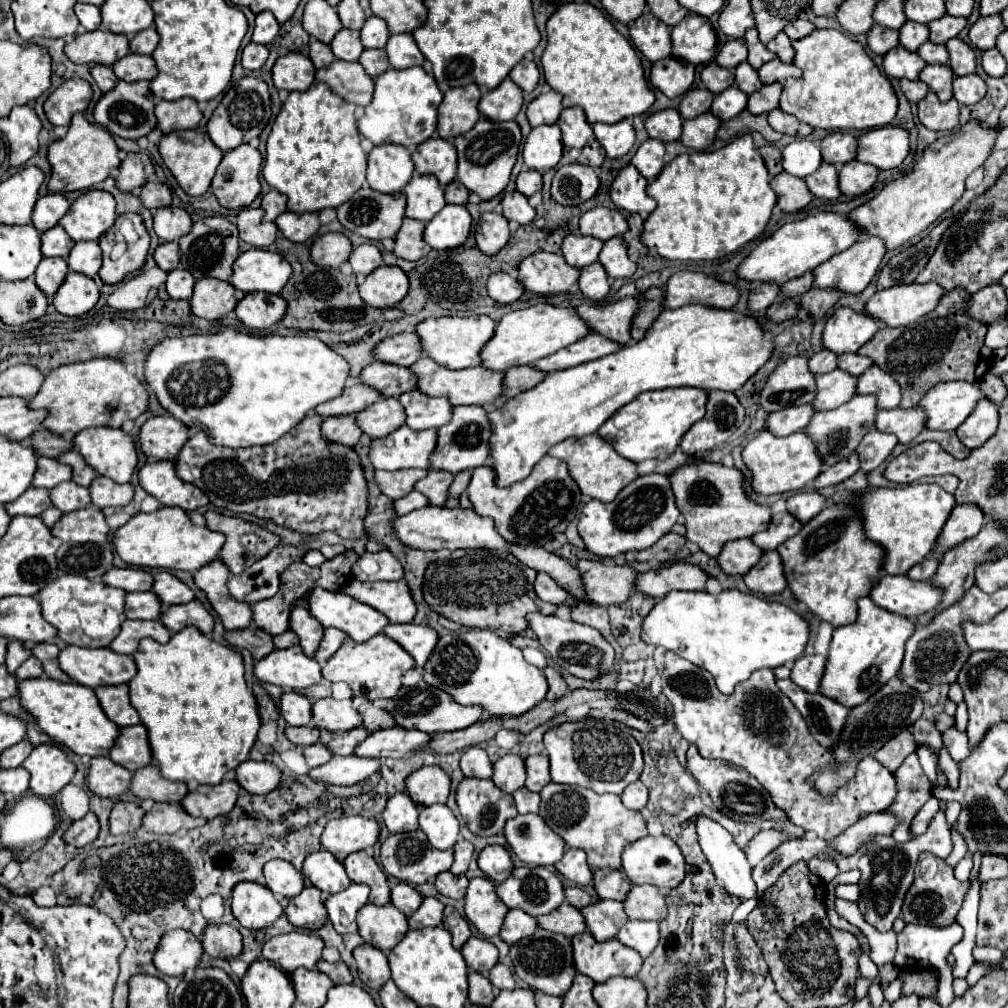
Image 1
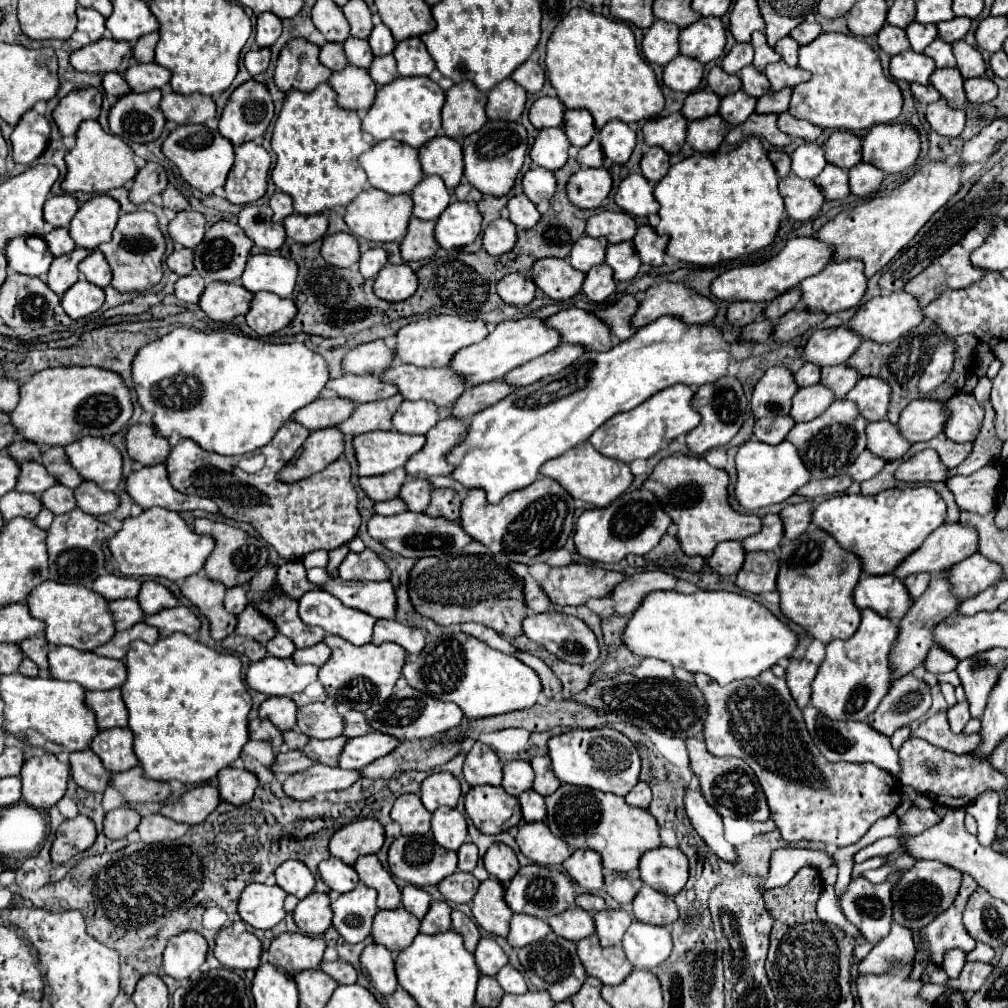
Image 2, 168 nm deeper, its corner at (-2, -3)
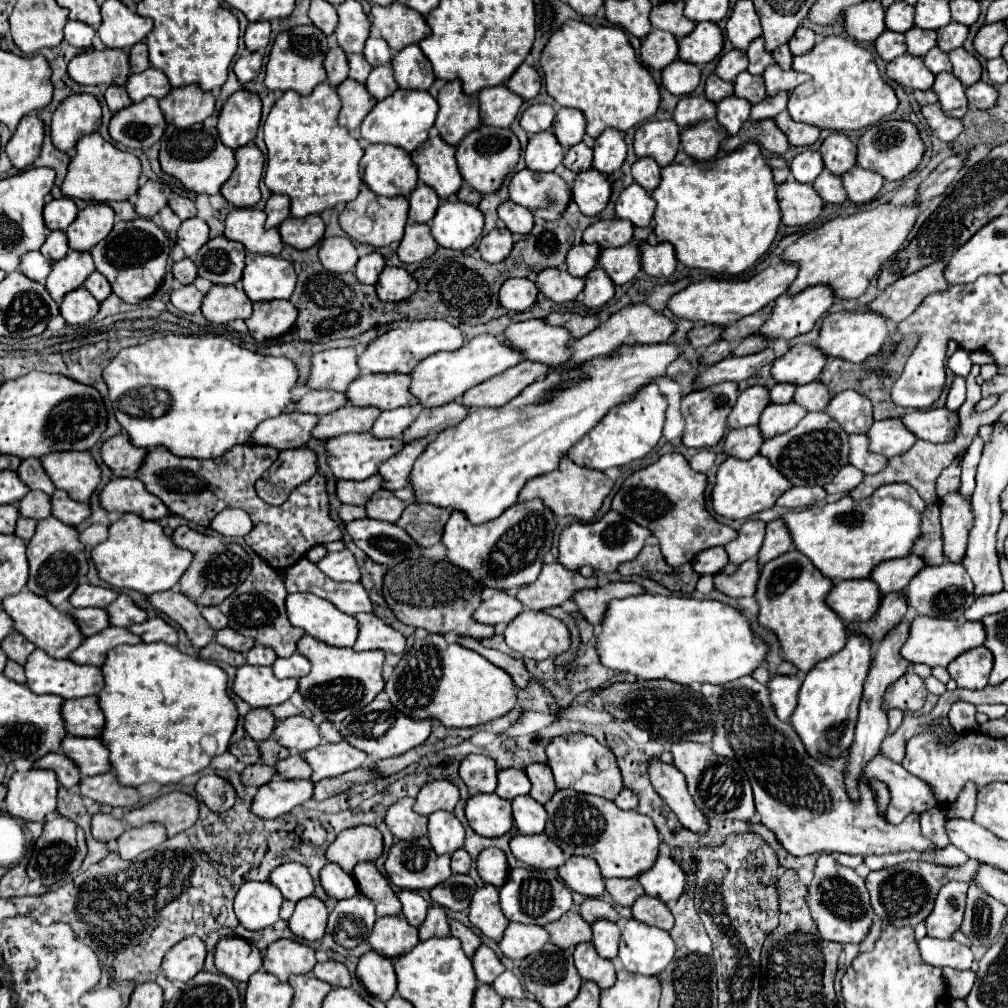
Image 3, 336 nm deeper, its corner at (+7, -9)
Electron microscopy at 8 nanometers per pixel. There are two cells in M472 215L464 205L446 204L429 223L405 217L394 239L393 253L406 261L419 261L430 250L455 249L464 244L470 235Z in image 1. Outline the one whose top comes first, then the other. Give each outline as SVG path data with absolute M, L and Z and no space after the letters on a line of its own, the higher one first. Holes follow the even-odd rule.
M446 204L426 224L424 242L431 250L458 248L468 239L472 221L472 215L464 205Z
M405 217L394 239L394 255L413 262L428 255L431 248L424 242L425 228L426 224L422 221Z

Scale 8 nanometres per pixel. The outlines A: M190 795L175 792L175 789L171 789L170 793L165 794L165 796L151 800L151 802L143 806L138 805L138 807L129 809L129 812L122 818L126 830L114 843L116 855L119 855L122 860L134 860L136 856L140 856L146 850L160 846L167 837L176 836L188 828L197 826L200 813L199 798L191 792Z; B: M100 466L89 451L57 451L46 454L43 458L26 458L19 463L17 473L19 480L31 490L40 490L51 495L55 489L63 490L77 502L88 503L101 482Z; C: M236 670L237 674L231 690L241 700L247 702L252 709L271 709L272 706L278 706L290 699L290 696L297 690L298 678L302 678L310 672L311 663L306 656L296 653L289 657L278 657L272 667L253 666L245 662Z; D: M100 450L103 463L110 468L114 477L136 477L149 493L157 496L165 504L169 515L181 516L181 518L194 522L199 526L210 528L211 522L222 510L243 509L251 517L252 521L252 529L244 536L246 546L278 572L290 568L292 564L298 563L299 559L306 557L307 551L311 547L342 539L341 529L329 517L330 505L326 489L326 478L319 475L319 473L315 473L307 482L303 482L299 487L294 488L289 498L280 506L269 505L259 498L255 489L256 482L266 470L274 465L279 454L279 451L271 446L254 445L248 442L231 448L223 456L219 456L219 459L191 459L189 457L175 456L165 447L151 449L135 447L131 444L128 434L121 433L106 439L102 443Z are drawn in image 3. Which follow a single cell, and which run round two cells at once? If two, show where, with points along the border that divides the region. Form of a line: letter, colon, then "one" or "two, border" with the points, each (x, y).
A: two, border (126, 826), (141, 827), (147, 823), (156, 822), (163, 827), (168, 836)
B: two, border (41, 459), (42, 469), (56, 488)
C: two, border (272, 667), (272, 673), (276, 677), (293, 677), (297, 680)
D: two, border (148, 449), (135, 473), (136, 476)

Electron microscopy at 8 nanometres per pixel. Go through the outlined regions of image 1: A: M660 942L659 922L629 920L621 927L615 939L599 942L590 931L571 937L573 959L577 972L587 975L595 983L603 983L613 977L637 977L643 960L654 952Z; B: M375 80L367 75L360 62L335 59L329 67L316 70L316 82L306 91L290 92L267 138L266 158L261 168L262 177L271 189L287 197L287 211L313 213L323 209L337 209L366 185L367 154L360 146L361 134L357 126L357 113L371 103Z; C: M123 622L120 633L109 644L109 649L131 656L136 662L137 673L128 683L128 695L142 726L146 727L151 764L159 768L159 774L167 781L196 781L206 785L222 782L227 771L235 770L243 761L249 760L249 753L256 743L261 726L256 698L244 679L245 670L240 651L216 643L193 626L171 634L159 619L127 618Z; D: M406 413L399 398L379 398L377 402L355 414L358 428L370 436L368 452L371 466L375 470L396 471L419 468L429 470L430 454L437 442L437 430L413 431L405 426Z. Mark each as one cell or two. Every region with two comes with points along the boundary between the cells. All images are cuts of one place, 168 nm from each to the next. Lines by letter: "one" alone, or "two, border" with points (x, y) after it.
A: two, border (616, 938), (632, 948), (643, 959)
B: two, border (316, 81), (323, 82), (341, 98), (353, 103), (358, 108)
C: two, border (171, 634), (164, 643), (157, 642), (148, 637), (143, 638), (130, 655)
D: two, border (404, 425), (402, 424), (384, 436), (371, 439)

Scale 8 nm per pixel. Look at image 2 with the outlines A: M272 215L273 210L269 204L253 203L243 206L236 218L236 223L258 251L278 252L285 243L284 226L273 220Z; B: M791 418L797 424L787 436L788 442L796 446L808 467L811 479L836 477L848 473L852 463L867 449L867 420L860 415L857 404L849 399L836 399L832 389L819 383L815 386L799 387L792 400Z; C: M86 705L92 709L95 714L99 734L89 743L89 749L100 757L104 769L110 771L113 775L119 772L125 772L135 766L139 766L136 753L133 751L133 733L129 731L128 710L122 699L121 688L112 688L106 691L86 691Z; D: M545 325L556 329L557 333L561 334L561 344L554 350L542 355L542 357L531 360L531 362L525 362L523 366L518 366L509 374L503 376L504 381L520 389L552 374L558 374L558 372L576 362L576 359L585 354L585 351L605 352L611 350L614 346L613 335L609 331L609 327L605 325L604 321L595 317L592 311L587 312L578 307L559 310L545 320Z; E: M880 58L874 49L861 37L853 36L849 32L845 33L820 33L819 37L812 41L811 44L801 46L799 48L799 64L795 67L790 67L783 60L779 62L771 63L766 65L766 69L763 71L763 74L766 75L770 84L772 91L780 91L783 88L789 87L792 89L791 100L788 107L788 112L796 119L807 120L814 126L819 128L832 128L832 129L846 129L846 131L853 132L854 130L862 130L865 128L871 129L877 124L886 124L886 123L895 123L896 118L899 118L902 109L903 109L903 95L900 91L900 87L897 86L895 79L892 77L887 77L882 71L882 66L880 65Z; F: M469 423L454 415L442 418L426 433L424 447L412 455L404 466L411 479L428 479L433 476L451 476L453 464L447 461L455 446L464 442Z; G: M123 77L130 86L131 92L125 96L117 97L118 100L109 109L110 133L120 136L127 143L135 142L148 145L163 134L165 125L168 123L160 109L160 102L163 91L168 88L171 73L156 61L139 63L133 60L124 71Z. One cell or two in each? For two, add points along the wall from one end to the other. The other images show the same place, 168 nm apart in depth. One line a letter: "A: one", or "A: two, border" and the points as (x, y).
A: one
B: two, border (837, 399), (813, 419), (797, 422)
C: two, border (126, 727), (116, 726), (99, 730)
D: two, border (561, 341), (579, 344), (585, 350)
E: two, border (797, 66), (805, 69), (810, 76), (806, 81), (797, 83), (791, 88)
F: one
G: two, border (131, 91), (140, 92), (153, 88), (159, 88), (162, 91)

